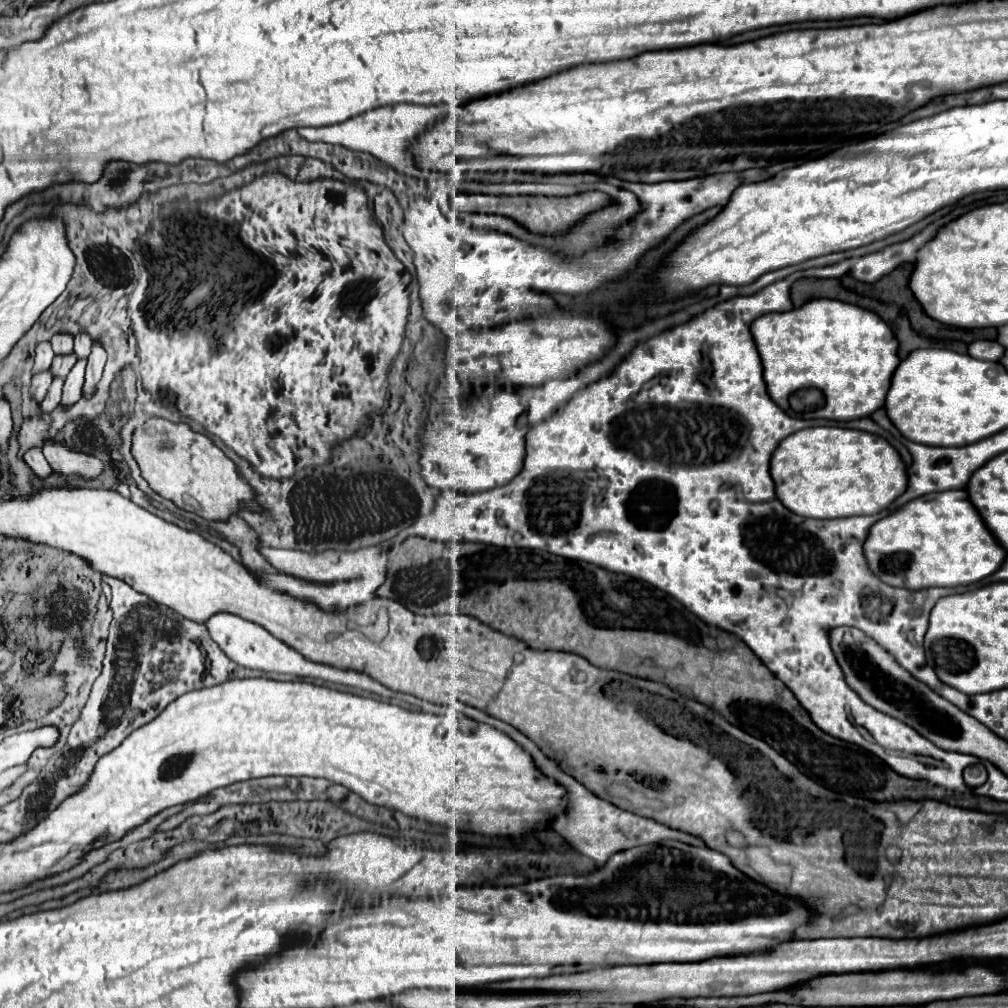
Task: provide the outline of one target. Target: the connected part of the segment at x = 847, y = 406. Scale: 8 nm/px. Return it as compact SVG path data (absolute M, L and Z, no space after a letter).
M829 298L809 300L789 312L765 314L751 324L751 334L763 360L763 378L769 396L785 414L795 418L857 420L871 416L885 406L891 378L901 362L897 356L897 338L875 312Z

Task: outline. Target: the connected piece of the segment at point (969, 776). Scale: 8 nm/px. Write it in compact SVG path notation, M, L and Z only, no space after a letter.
M973 764L973 766L967 766L965 768L965 784L975 788L975 786L981 786L985 780L987 780L987 770L983 764Z

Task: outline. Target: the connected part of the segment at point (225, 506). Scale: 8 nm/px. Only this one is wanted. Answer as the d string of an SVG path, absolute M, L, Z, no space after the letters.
M147 418L143 426L133 430L131 454L133 454L135 462L139 464L141 476L149 482L151 490L157 492L161 498L171 500L175 506L179 506L183 510L195 512L207 520L227 520L229 514L237 512L239 504L249 510L257 508L253 504L253 492L247 486L247 482L239 478L235 464L205 434L193 432L185 422L175 424L165 418Z

